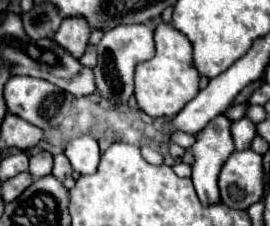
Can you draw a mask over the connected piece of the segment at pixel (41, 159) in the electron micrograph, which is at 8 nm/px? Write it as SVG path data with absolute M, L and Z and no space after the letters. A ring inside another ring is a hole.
M40 151L40 153L32 155L30 157L30 173L36 179L40 179L44 175L50 175L52 173L52 155L46 153L46 151Z

